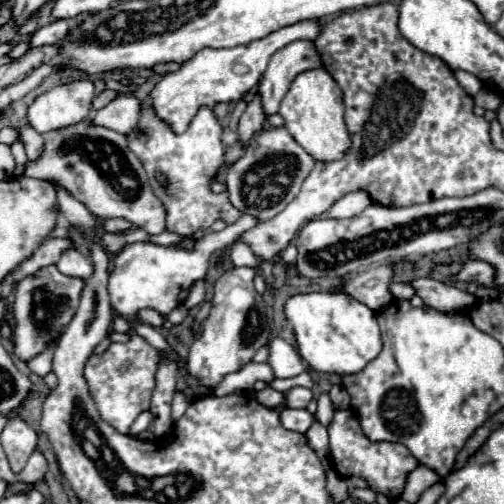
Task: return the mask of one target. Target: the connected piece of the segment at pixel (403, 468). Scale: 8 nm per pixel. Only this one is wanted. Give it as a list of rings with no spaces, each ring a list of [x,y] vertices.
[[[336,409],[332,423],[328,425],[328,447],[334,471],[340,477],[360,477],[376,493],[396,499],[402,495],[406,477],[418,467],[418,459],[402,443],[372,443],[360,429],[358,417],[352,409]]]

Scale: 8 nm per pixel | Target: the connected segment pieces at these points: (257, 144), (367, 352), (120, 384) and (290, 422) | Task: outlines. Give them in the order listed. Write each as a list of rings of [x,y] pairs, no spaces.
[[[286,127],[262,129],[260,135],[256,133],[250,139],[246,155],[226,171],[230,203],[244,215],[256,217],[260,223],[268,221],[284,211],[286,205],[298,195],[302,181],[308,177],[314,163],[316,161],[294,141]]]
[[[326,291],[294,295],[286,301],[284,311],[290,325],[294,327],[300,357],[316,371],[354,375],[360,373],[382,351],[376,313],[344,293]]]
[[[132,333],[132,339],[128,343],[112,343],[102,355],[92,355],[88,359],[84,375],[90,385],[90,395],[100,411],[100,417],[104,417],[104,421],[118,433],[126,435],[136,417],[142,411],[150,409],[158,361],[158,351],[136,333]]]
[[[284,409],[280,419],[286,429],[298,431],[298,433],[306,433],[314,423],[314,415],[308,413],[306,409]]]

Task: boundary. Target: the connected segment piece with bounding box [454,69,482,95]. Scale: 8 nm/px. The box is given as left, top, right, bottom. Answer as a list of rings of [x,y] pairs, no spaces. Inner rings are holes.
[[[458,69],[454,75],[456,75],[458,83],[464,87],[464,91],[466,91],[468,95],[476,95],[476,93],[482,89],[482,81],[480,81],[476,75],[472,75],[472,73],[468,73],[468,71],[462,71],[462,69]]]

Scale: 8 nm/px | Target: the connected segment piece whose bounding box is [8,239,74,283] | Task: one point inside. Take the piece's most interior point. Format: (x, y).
(48, 253)

